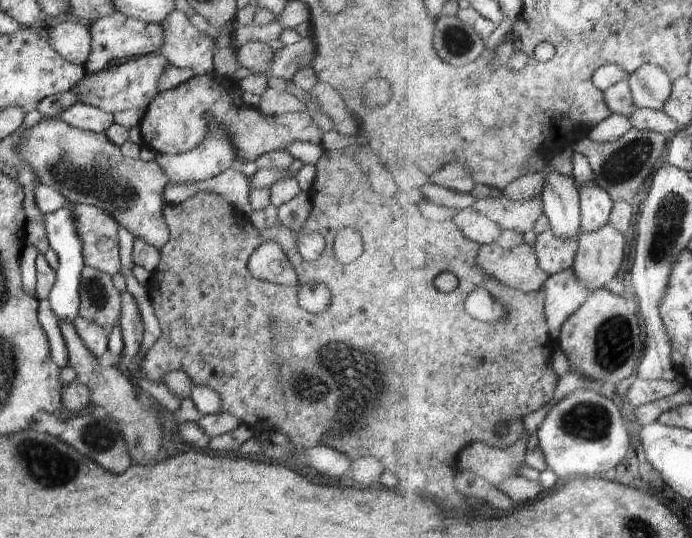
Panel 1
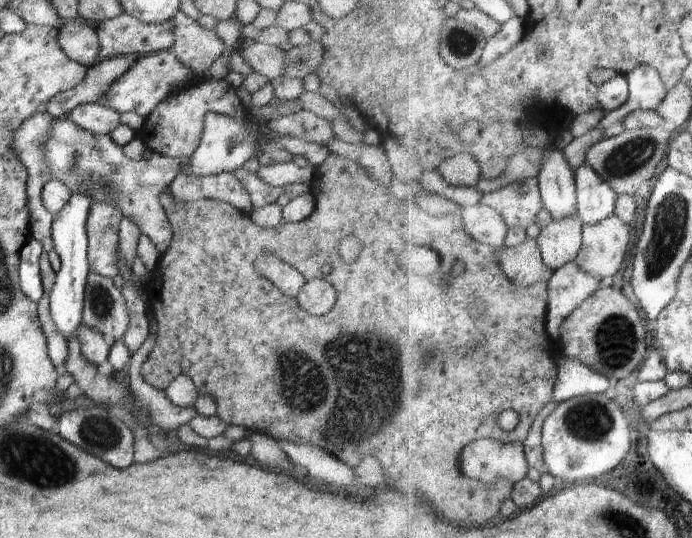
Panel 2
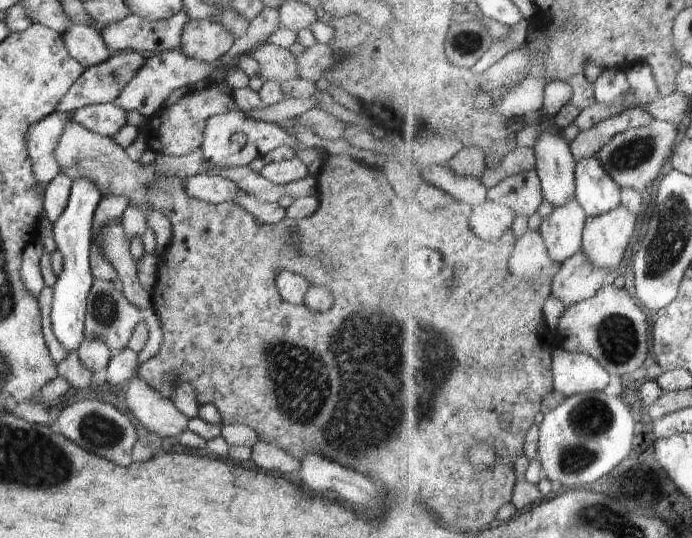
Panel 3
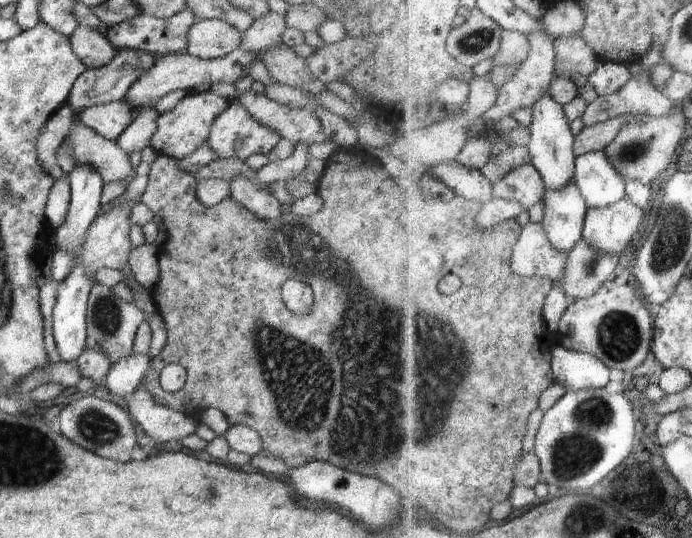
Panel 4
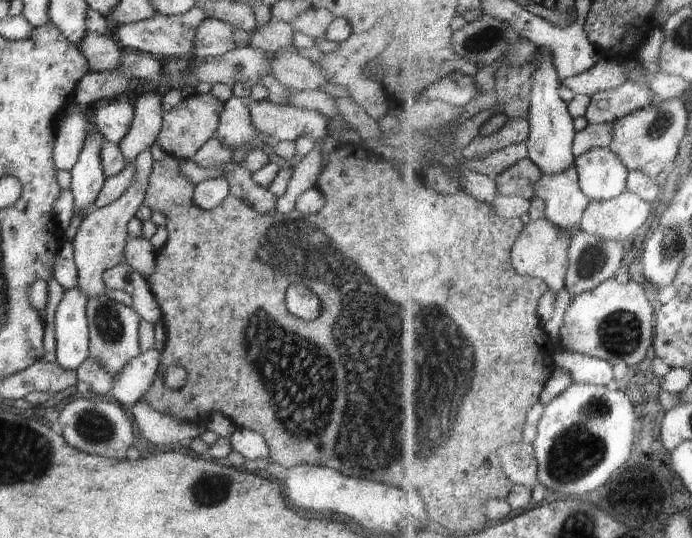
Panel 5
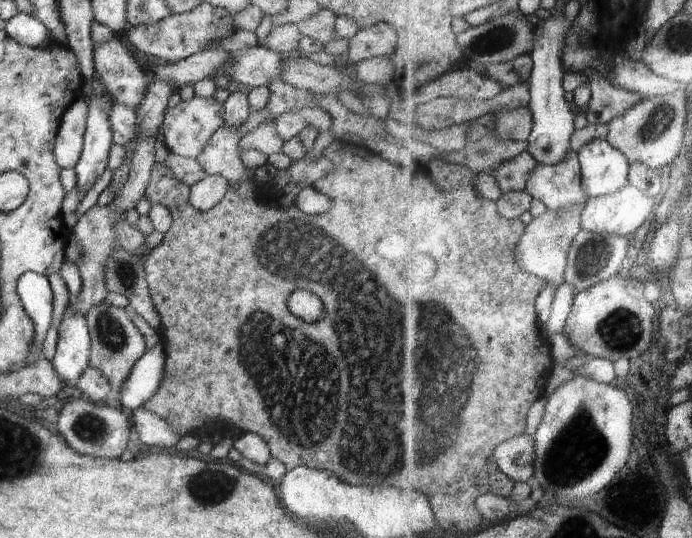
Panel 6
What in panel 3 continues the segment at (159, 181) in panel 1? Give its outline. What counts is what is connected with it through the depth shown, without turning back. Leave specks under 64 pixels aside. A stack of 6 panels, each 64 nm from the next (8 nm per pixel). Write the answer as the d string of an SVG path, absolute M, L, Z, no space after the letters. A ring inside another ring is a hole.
M71 116L70 120L66 121L62 134L59 136L54 154L59 166L59 173L66 175L71 182L80 179L89 180L97 185L102 197L124 196L129 200L130 206L136 206L138 210L142 210L146 214L146 226L150 227L151 232L156 237L155 252L158 257L162 256L172 240L172 229L170 221L162 214L162 211L151 207L147 199L147 191L159 175L162 177L178 175L187 178L202 172L202 166L204 166L200 148L181 157L156 154L155 159L150 164L143 165L140 161L130 159L112 137L105 137L89 131L73 121Z

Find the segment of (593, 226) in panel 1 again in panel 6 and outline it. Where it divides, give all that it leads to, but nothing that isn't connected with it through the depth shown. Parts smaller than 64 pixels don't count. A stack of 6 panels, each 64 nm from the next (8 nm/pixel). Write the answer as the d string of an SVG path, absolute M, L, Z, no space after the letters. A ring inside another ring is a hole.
M608 141L587 146L579 157L583 187L590 199L618 194L630 184L628 157Z

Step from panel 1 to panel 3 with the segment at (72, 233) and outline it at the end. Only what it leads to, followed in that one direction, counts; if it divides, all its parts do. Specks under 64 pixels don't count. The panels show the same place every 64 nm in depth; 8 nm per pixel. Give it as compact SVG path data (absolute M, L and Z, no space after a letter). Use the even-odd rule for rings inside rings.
M80 179L72 181L71 193L62 214L53 222L53 235L63 258L62 272L57 276L53 286L53 301L51 304L51 321L54 334L68 353L78 350L84 336L84 319L87 307L87 298L93 283L89 254L92 250L94 226L93 216L100 199L100 191L95 183Z

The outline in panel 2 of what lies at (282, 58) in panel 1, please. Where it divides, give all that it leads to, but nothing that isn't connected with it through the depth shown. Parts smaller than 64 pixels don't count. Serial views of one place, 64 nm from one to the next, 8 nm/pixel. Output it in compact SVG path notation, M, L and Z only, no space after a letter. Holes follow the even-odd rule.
M310 41L284 51L283 76L303 79L315 73L323 59L323 46L320 41Z

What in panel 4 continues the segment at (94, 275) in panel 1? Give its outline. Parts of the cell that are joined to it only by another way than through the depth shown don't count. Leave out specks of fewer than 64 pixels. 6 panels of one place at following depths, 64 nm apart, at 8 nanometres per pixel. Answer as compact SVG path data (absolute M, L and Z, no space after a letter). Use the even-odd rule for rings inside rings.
M96 283L92 286L87 300L86 316L87 347L90 350L104 352L108 356L108 362L110 362L111 366L114 366L120 358L124 358L128 354L134 354L134 339L136 338L138 327L142 324L148 324L152 334L148 353L155 355L162 352L166 344L167 330L162 316L158 313L155 315L146 314L138 308L136 303L129 303L116 297L112 293L112 288L108 285L104 286L102 283ZM144 386L125 399L134 422L138 422L140 428L156 442L181 441L195 433L196 420L158 404Z

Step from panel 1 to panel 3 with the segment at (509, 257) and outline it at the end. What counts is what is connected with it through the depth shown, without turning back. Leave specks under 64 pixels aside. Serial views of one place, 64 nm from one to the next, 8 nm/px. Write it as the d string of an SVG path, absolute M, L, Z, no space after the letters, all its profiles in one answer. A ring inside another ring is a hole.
M531 229L516 243L509 263L511 271L527 281L555 277L563 265L549 255L541 231Z

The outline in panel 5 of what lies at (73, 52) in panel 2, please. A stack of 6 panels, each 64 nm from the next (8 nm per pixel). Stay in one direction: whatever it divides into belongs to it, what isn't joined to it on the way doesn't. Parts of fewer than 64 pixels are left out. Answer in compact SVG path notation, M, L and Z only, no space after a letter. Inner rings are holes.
M86 32L77 50L86 58L89 71L106 72L116 70L124 56L123 47L113 35L98 36L92 32Z

